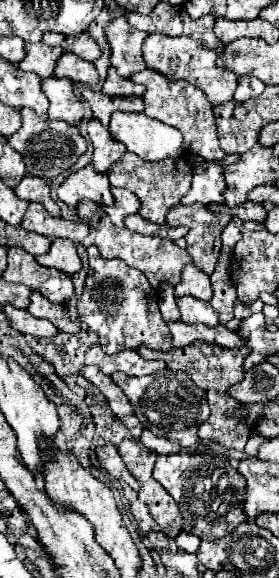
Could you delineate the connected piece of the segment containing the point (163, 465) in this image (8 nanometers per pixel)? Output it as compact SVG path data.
M206 453L158 455L152 475L178 503L186 533L214 541L232 533L242 521L246 521L242 503L236 501L236 495L242 497L246 489L246 479L226 459L216 459Z

